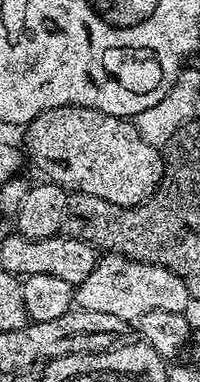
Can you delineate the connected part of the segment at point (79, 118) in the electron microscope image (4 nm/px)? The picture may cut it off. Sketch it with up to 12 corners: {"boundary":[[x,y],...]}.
{"boundary":[[42,112],[23,153],[63,190],[140,206],[164,155],[127,118]]}

